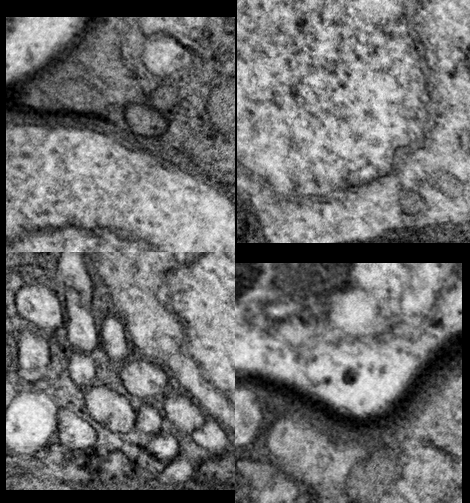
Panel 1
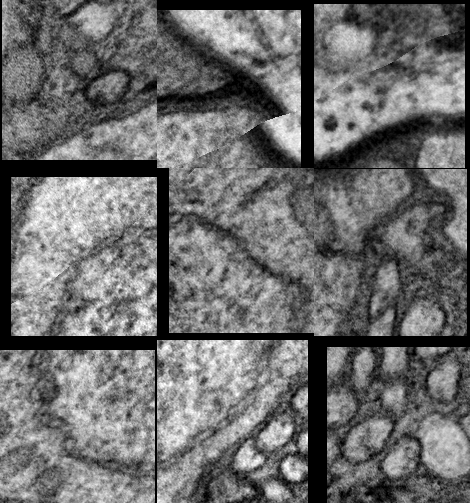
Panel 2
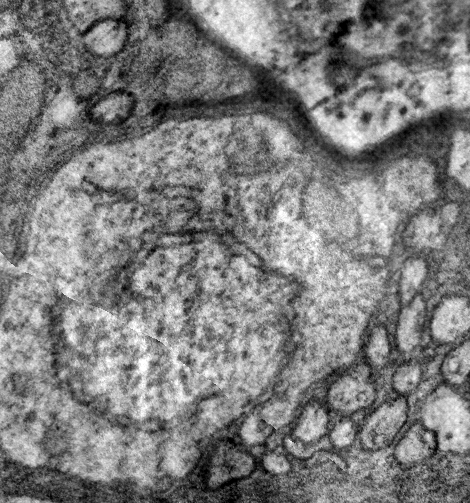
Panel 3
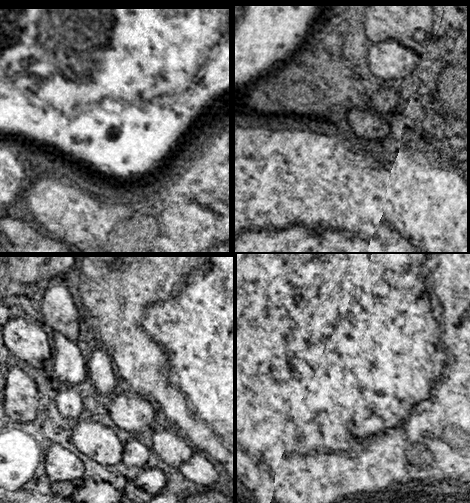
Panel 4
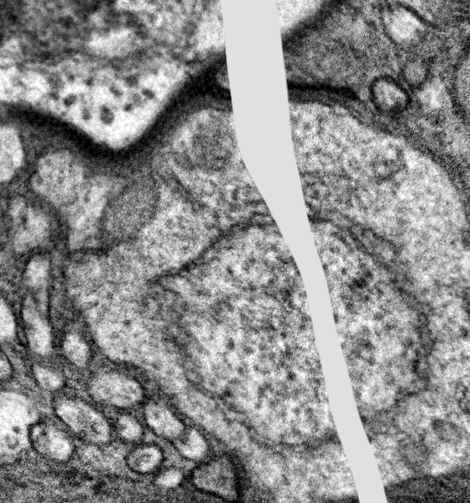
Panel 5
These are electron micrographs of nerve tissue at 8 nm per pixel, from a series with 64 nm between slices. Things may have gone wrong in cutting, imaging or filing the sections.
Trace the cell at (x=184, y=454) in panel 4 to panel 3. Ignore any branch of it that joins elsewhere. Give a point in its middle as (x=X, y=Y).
(x=312, y=423)

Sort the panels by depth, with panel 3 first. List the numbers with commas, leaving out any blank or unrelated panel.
3, 5, 2, 1, 4

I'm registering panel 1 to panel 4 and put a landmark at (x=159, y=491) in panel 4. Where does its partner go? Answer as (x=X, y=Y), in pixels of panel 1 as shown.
(x=172, y=460)

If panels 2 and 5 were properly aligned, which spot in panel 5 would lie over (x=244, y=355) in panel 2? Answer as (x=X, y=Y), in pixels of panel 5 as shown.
(x=196, y=346)

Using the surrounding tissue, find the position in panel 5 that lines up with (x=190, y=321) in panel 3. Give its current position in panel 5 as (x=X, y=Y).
(x=284, y=312)

